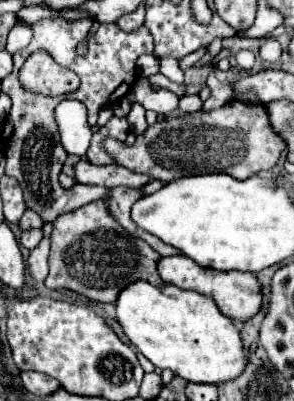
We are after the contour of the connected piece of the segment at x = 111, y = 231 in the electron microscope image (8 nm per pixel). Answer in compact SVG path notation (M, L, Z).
M93 201L53 221L49 275L45 285L49 289L75 291L91 301L115 303L117 291L137 279L145 279L153 285L165 285L157 273L159 257L161 255L145 241L123 231L123 227L109 215L105 203Z

